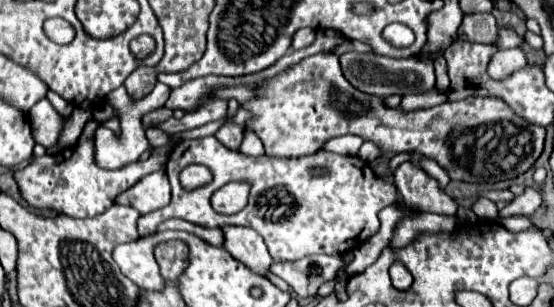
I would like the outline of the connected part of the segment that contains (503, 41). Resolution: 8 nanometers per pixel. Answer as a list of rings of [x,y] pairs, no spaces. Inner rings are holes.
[[[502,30],[496,46],[498,48],[516,48],[516,46],[520,46],[520,42],[522,42],[522,38],[518,34],[512,34],[510,30]]]

